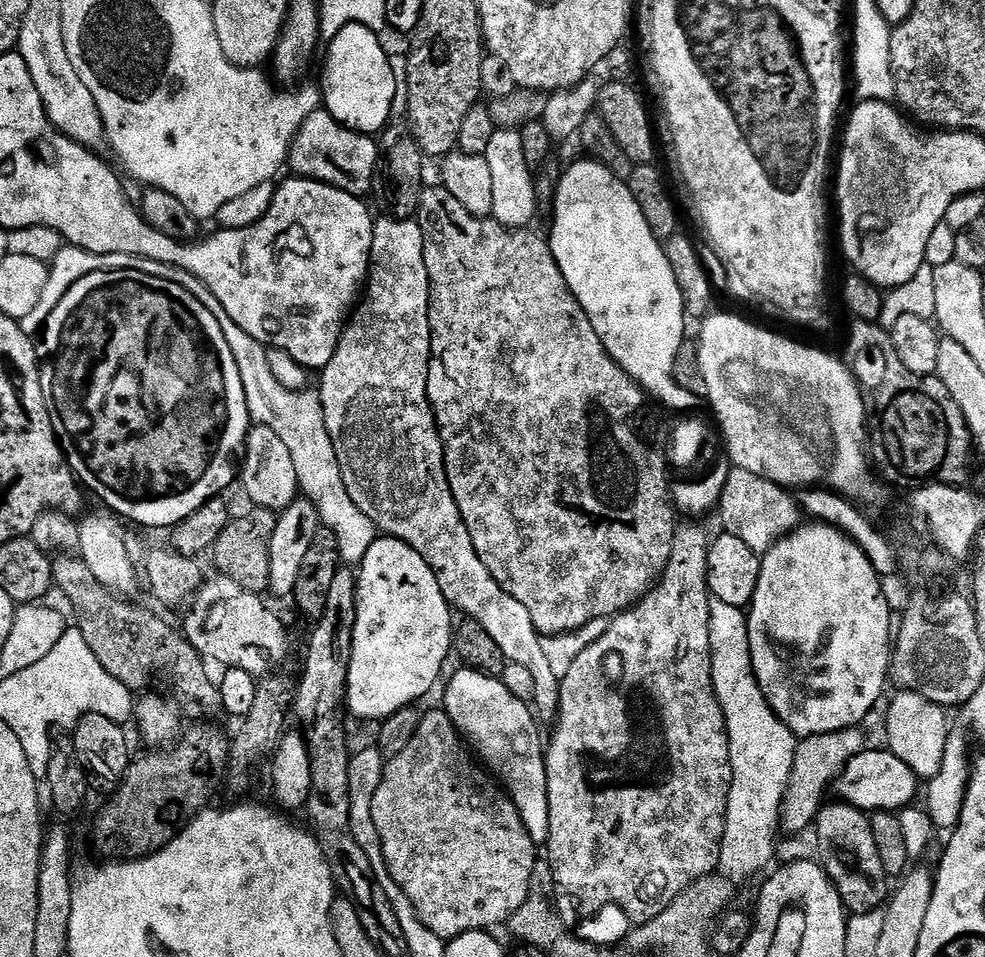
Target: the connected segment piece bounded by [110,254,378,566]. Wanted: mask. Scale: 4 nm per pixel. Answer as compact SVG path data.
M114 254L110 258L110 268L113 272L150 274L150 278L162 278L162 282L174 282L174 286L182 286L191 296L198 298L198 302L202 302L202 306L206 306L210 314L214 314L214 322L222 326L226 346L230 346L230 354L234 354L234 362L238 362L238 374L242 376L242 390L246 392L249 417L256 424L270 426L270 430L274 430L274 434L278 434L278 438L286 442L286 447L290 449L290 458L294 458L294 470L298 474L300 492L314 502L320 515L321 525L329 528L334 538L338 538L341 565L359 566L366 558L366 550L374 546L378 538L378 529L373 520L366 518L366 514L358 510L354 498L350 498L346 490L346 482L338 466L336 451L330 442L330 434L326 430L319 391L300 392L301 390L287 388L282 382L278 382L278 378L272 372L273 361L268 360L269 353L264 345L250 338L246 330L237 326L226 314L226 310L222 310L214 294L210 294L210 290L206 290L206 286L202 286L198 278L189 276L183 268L165 264L160 258L151 260L143 254L135 256Z

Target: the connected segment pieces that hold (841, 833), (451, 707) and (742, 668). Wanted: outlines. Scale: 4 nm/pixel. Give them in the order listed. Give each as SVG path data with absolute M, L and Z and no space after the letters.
M843 802L825 803L816 815L815 832L816 848L820 851L818 863L827 874L828 881L838 890L845 909L849 913L872 912L876 907L879 909L889 892L884 885L884 867L882 858L878 858L878 846L874 843L869 813Z
M472 668L458 670L446 688L443 709L461 737L472 742L473 751L480 754L479 759L514 802L531 840L538 846L545 845L550 832L546 750L535 713L525 701L515 698L499 677Z
M709 599L710 650L712 651L712 689L720 703L720 709L728 731L730 746L730 766L732 785L724 823L724 837L720 847L719 871L733 882L748 880L755 872L760 872L772 860L776 852L776 836L780 832L780 807L790 782L790 770L794 770L794 754L798 737L774 714L766 702L756 681L750 658L750 634L745 609L730 606L721 600Z

